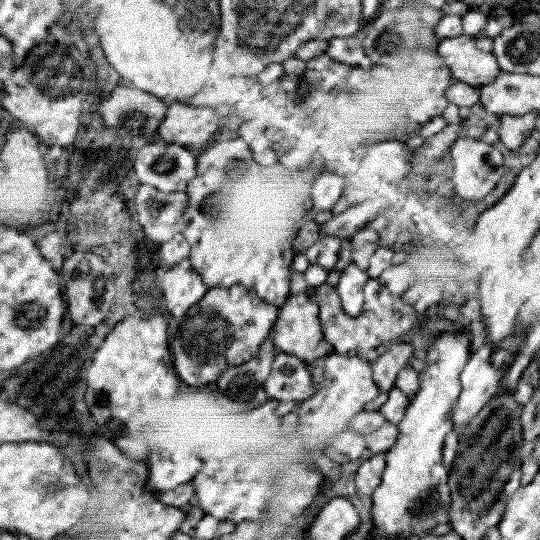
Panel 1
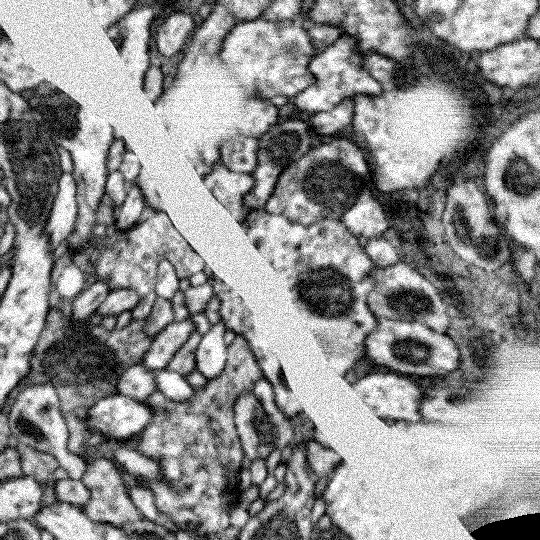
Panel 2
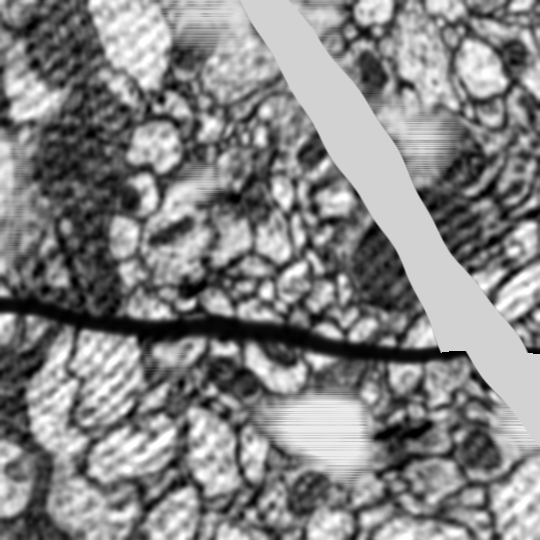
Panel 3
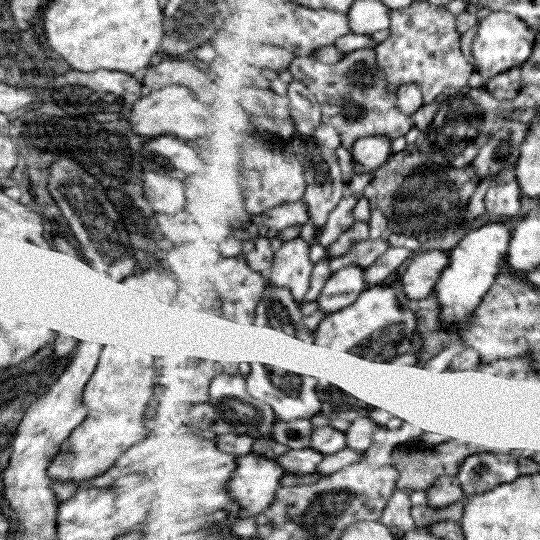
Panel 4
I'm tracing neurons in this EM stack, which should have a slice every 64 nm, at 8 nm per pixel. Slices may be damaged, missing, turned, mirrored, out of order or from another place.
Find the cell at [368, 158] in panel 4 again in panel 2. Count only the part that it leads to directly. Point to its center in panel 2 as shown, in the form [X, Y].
[113, 415]

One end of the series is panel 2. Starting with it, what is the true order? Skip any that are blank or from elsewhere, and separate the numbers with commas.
2, 1, 3, 4

